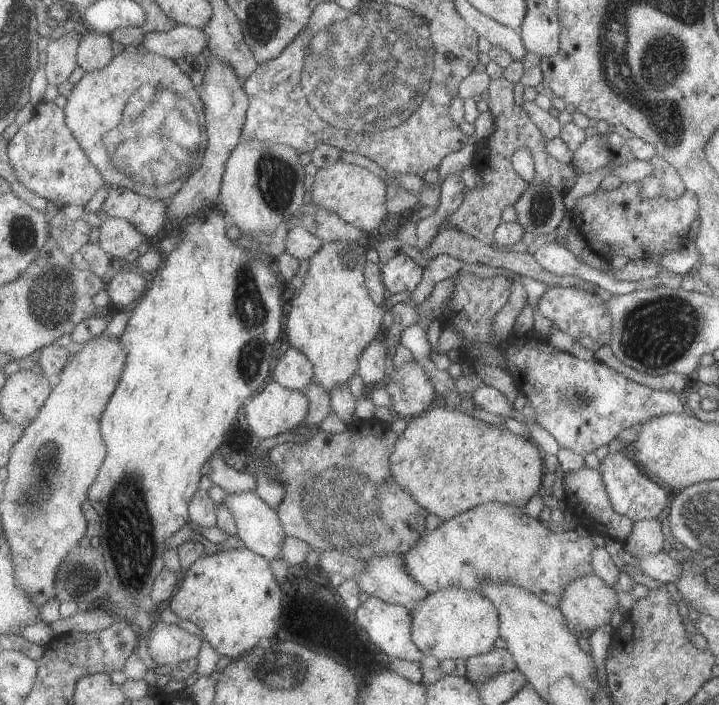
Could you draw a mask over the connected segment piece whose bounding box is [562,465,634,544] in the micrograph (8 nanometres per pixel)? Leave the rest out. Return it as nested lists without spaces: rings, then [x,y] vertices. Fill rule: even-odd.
[[[584,465],[577,471],[568,471],[562,479],[563,488],[569,491],[570,508],[578,525],[588,530],[590,535],[603,535],[624,544],[632,532],[633,522],[628,517],[619,515],[611,505],[600,471]]]

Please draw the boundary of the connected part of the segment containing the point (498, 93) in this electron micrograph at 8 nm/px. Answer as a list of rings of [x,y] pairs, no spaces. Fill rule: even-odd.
[[[493,78],[487,90],[489,111],[494,115],[495,131],[490,138],[482,144],[475,153],[472,166],[477,170],[485,181],[484,186],[466,193],[464,202],[453,212],[447,225],[456,228],[458,231],[480,240],[484,244],[491,245],[495,242],[495,232],[502,222],[501,216],[504,208],[512,207],[520,198],[520,195],[530,186],[540,183],[548,183],[566,194],[575,184],[579,174],[573,163],[563,163],[556,160],[545,151],[545,136],[528,113],[514,102],[515,83],[507,78]],[[526,147],[532,153],[535,160],[535,179],[527,184],[518,172],[512,167],[512,154],[519,148]]]

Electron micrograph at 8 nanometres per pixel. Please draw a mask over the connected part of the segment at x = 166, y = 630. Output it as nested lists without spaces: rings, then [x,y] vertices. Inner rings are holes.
[[[159,620],[150,634],[150,654],[161,666],[177,666],[199,657],[205,641],[201,635],[189,632],[180,625]]]

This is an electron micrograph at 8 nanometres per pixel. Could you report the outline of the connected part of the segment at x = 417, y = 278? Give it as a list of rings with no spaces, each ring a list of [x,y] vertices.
[[[399,252],[383,267],[383,275],[390,294],[416,290],[424,280],[424,274],[426,274],[424,269],[416,262],[416,259]]]

